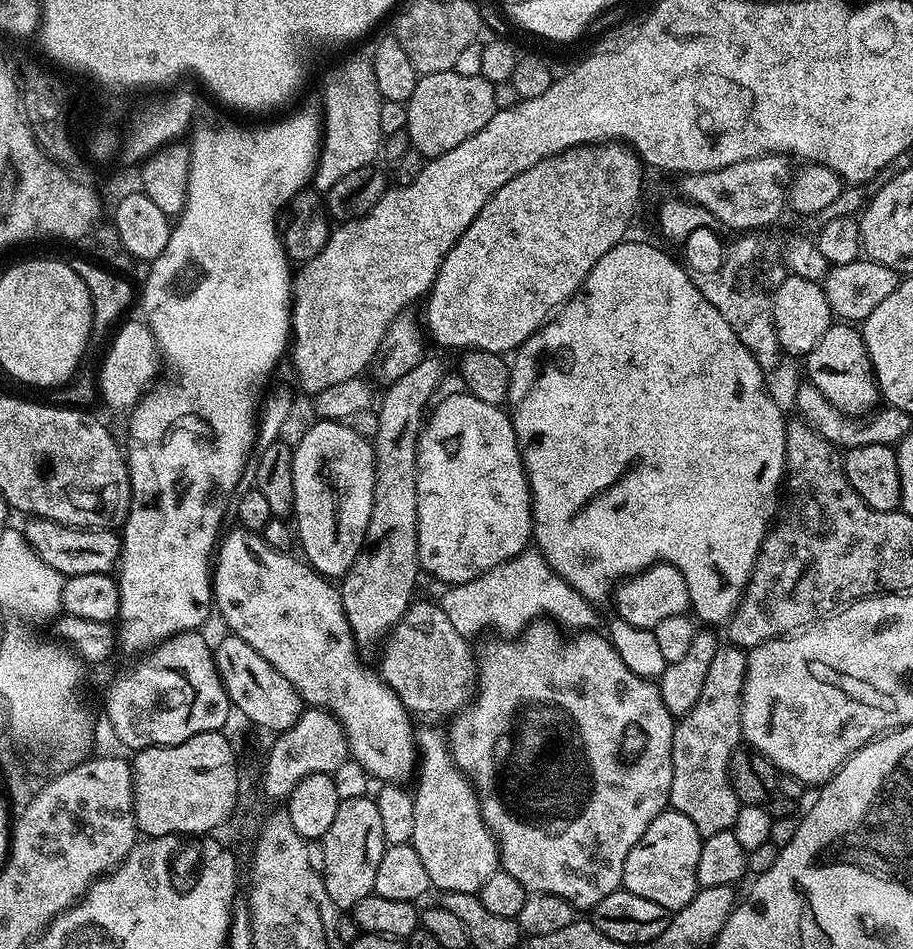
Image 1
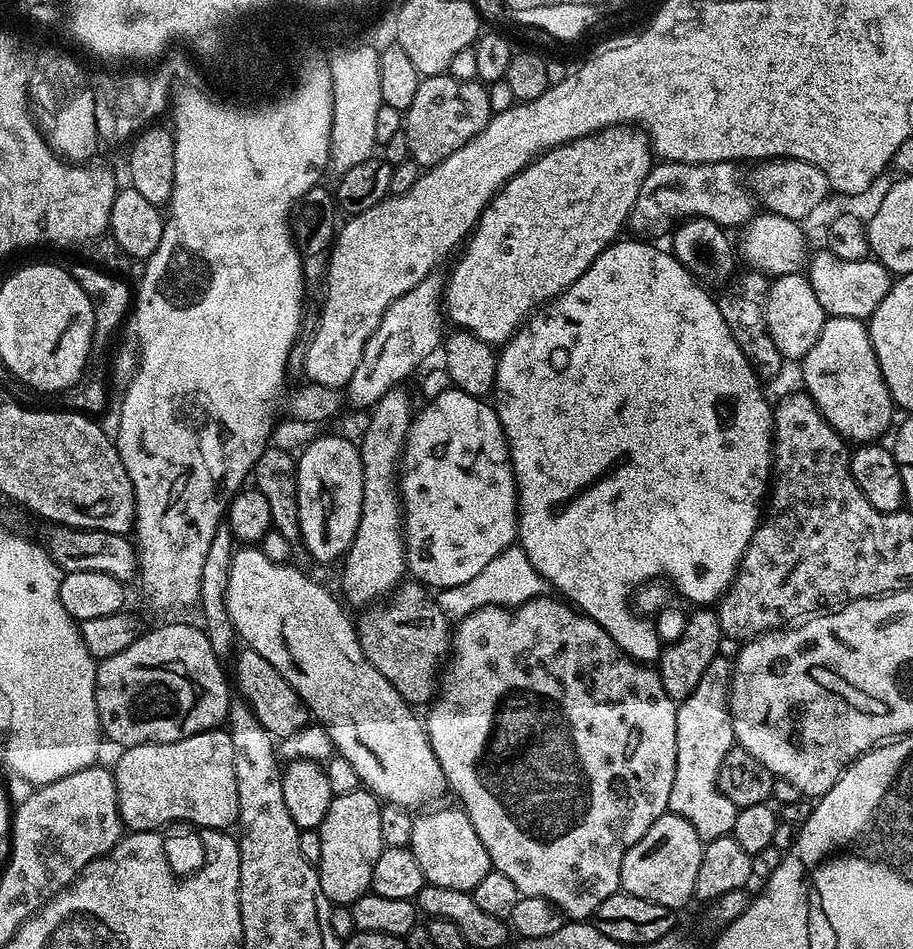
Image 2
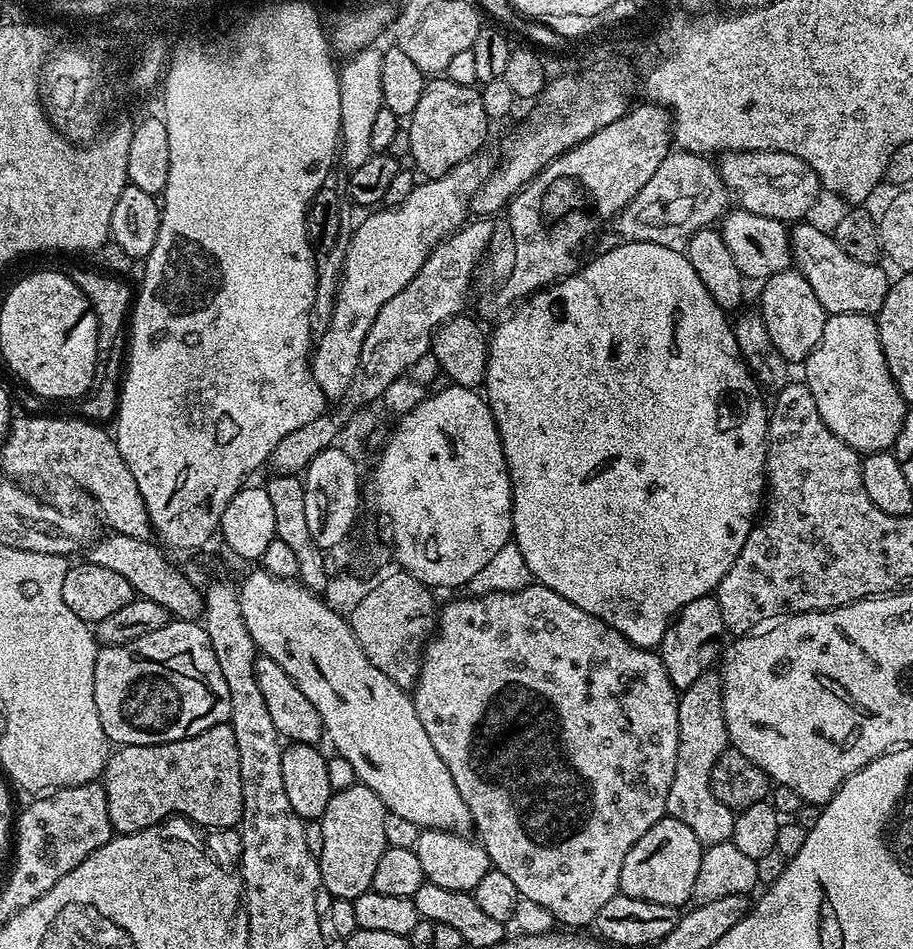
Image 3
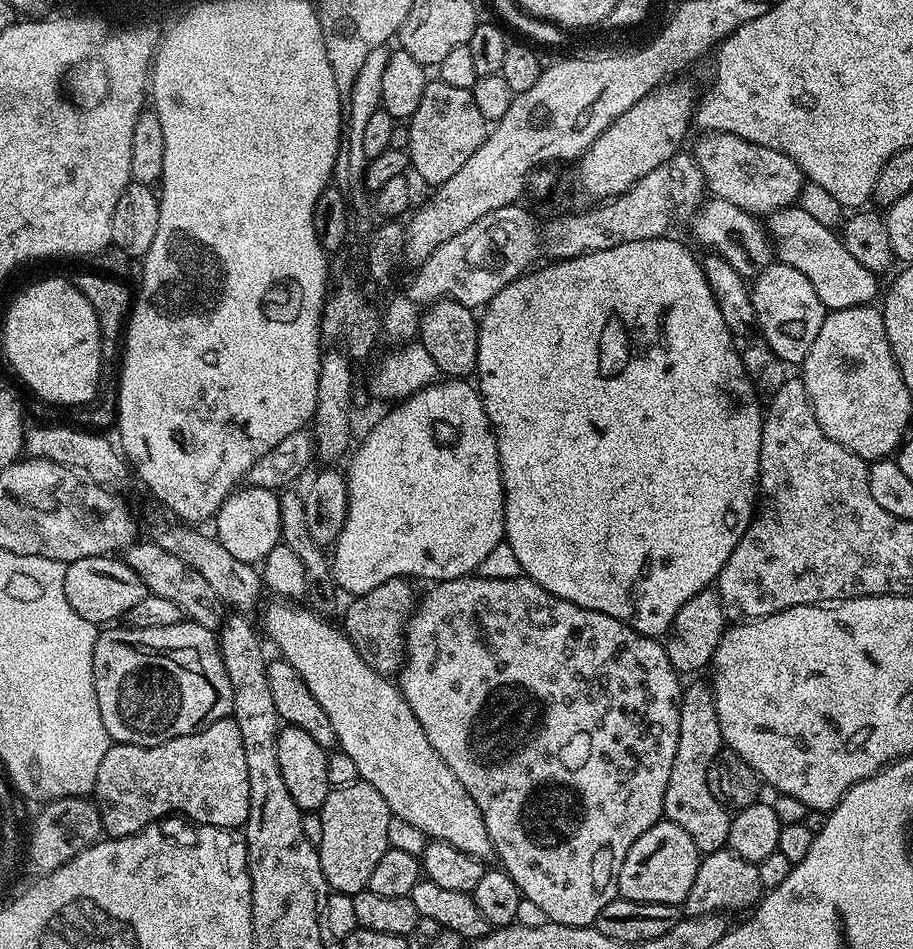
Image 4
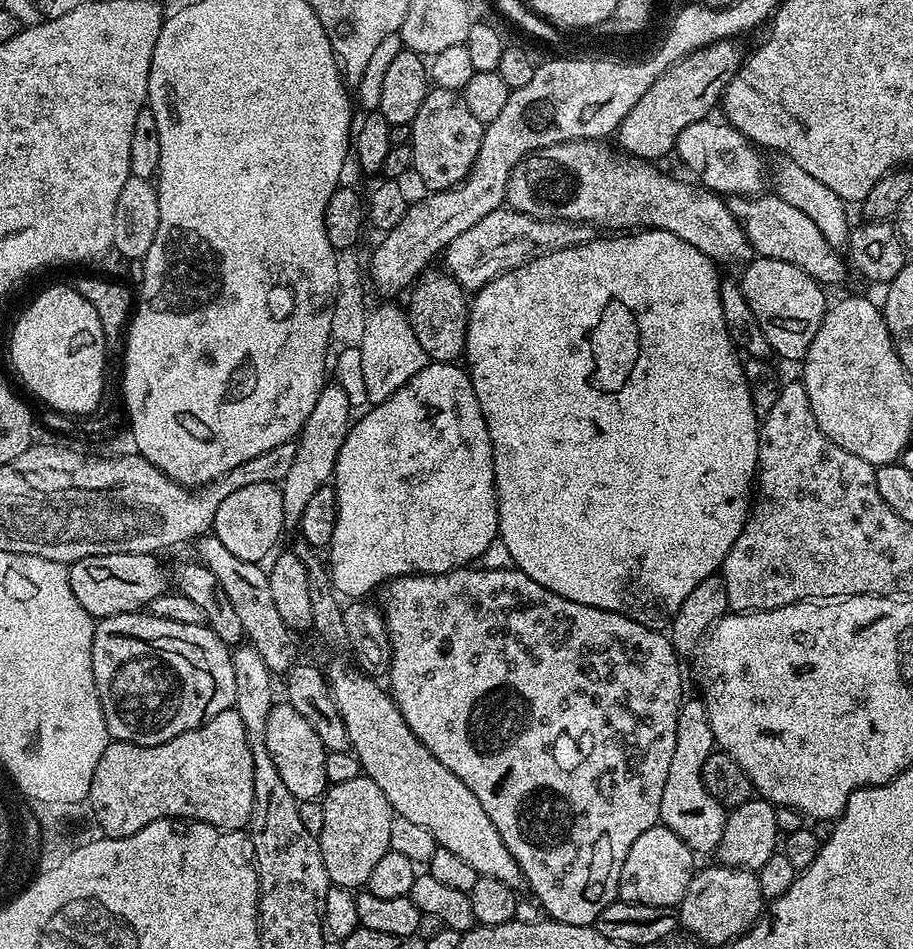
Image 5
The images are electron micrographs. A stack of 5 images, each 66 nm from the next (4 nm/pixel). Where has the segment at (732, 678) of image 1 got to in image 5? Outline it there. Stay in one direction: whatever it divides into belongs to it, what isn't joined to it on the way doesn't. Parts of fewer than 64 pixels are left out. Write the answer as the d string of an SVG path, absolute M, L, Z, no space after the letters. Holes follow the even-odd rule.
M685 699L678 710L678 730L674 738L674 754L670 758L670 774L666 774L666 787L662 790L659 823L669 828L694 854L715 853L726 830L728 812L706 790L702 782L702 766L716 748L716 739L710 730L710 718L704 701Z

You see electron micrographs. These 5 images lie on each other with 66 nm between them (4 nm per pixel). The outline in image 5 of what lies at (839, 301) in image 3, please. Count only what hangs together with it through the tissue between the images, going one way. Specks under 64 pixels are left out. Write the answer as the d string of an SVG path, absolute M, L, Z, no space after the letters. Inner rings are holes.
M775 194L766 195L729 195L727 197L730 214L734 214L734 218L738 218L738 222L752 246L753 253L757 257L765 256L774 258L778 262L790 262L790 266L798 266L803 272L810 274L810 278L820 281L821 285L842 283L844 264L846 268L845 257L837 249L832 248L830 242L826 242L826 238L822 238L822 230L818 230L818 226L814 226L814 222L810 218L806 218L806 214L802 214L802 210L790 206L790 202L782 202L782 198Z

